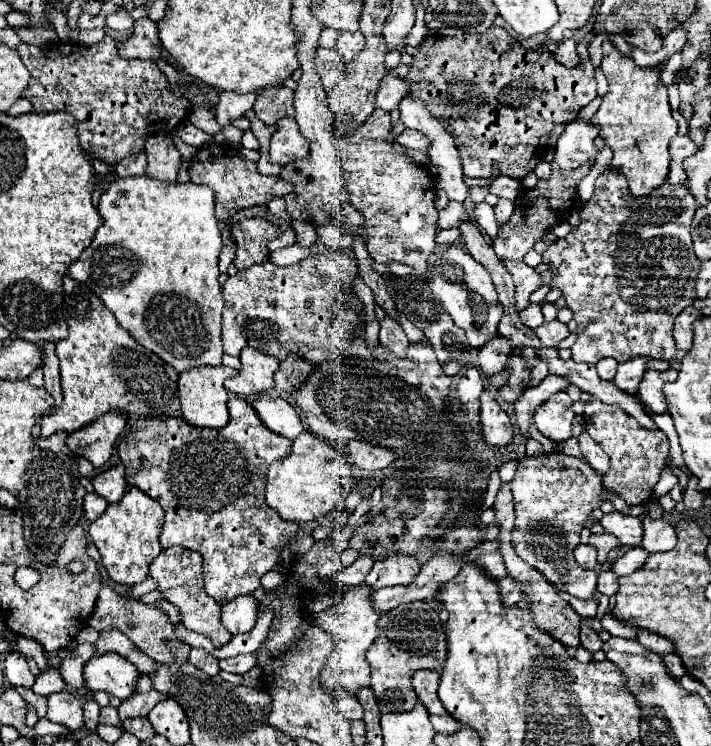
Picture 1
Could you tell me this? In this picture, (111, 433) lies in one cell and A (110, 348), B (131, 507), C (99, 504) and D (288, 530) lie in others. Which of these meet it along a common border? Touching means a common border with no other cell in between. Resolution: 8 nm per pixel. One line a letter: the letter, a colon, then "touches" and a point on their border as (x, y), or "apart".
A: touches (100, 416)
B: apart
C: apart
D: touches (125, 430)

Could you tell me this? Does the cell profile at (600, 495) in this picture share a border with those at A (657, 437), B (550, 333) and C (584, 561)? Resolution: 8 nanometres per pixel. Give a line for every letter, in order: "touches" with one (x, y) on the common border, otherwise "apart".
A: touches (607, 487)
B: apart
C: touches (577, 561)

